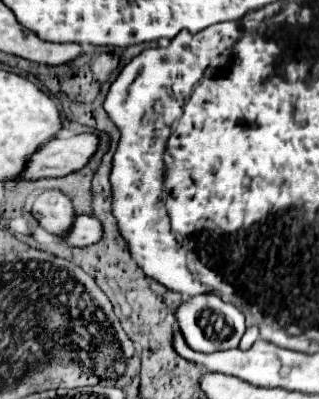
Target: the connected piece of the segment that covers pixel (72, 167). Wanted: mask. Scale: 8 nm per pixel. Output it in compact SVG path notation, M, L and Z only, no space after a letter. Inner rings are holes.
M95 134L55 136L27 158L21 180L67 176L87 164L97 150L97 142Z

